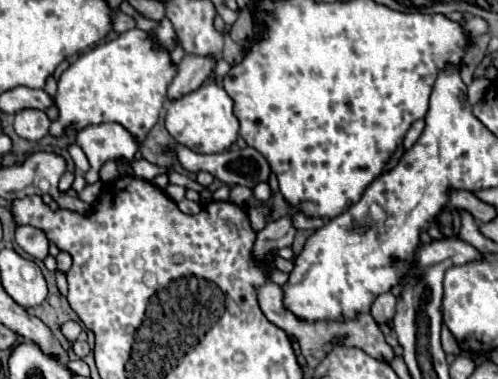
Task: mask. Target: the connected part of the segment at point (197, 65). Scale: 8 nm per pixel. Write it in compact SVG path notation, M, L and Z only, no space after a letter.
M184 54L174 80L168 86L168 98L180 98L196 88L200 88L214 72L216 58L214 56L196 56Z

